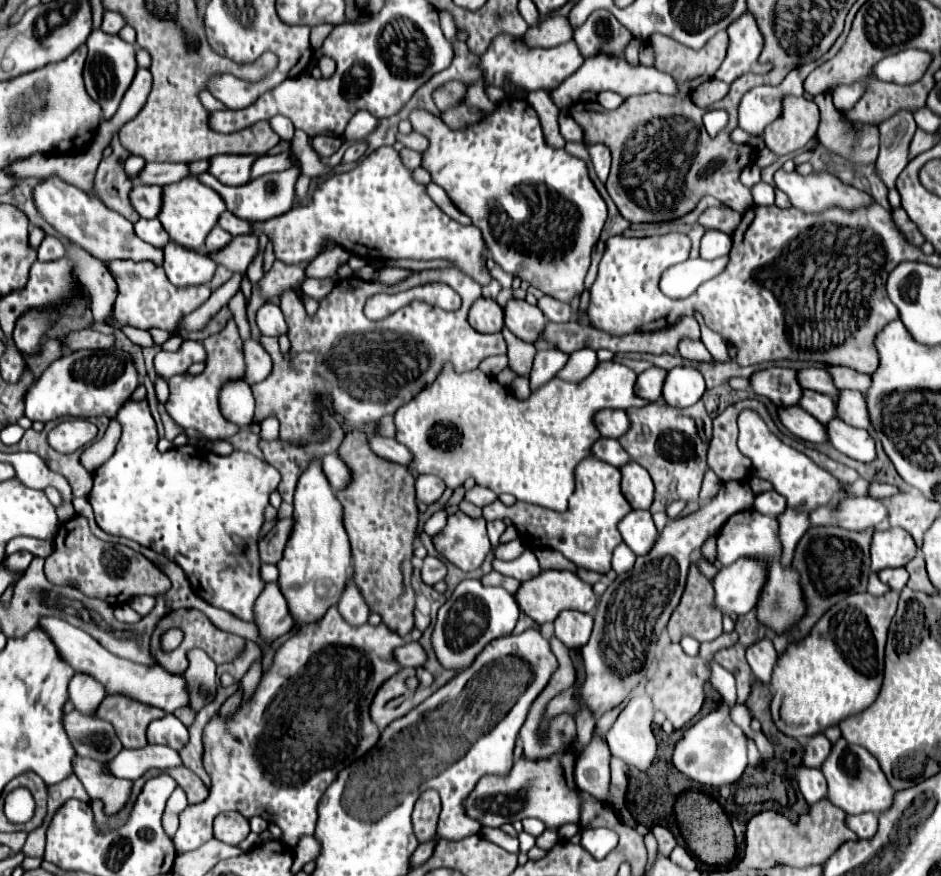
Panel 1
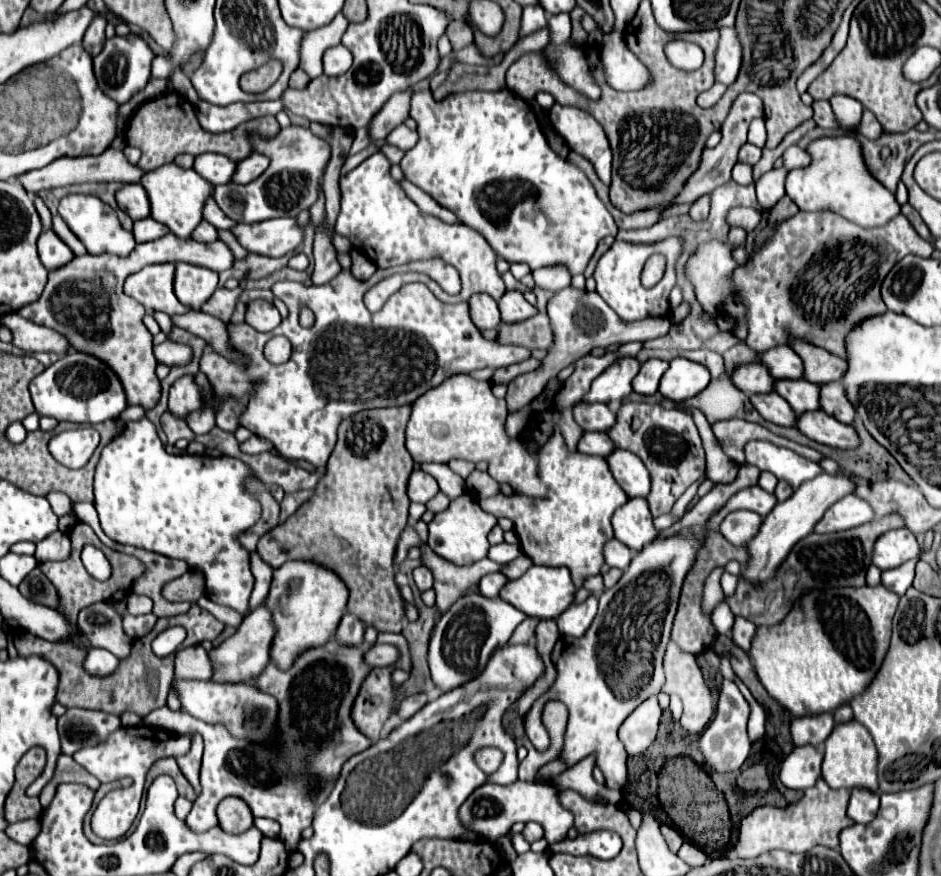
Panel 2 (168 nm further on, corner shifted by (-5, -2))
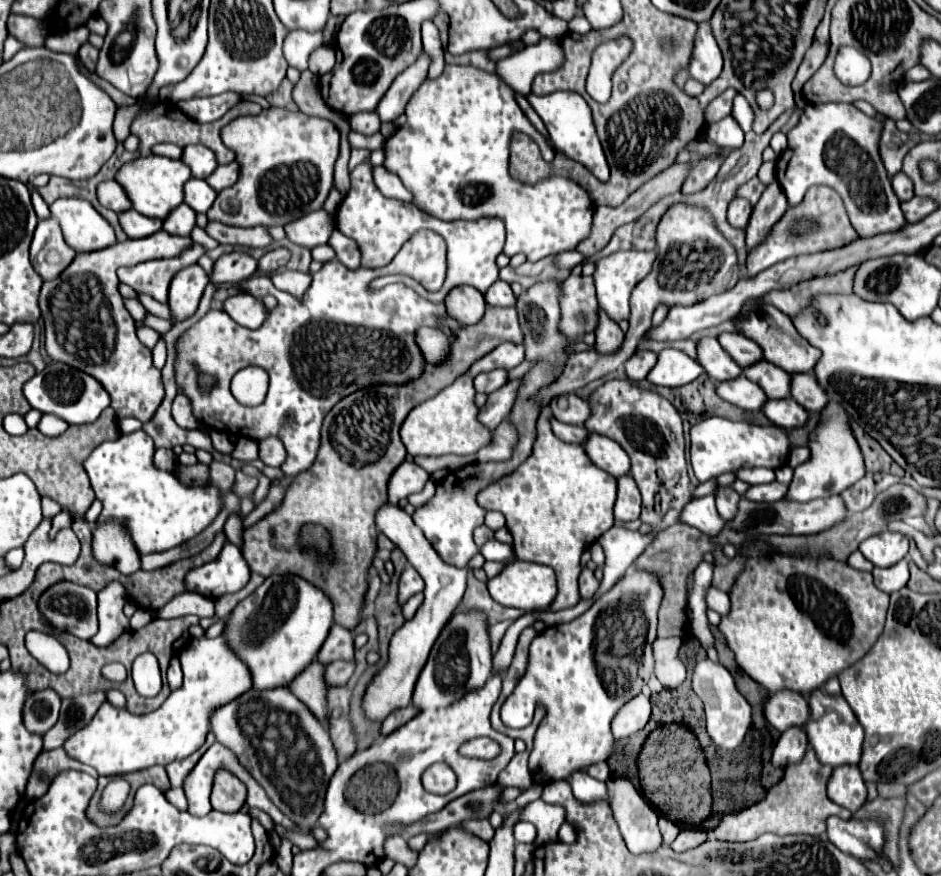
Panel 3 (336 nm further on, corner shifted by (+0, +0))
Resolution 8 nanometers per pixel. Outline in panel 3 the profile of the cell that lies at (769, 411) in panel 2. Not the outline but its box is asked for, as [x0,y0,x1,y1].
[717,376,767,412]

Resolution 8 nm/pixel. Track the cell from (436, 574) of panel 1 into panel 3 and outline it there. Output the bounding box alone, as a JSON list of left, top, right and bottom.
[399,566,423,602]

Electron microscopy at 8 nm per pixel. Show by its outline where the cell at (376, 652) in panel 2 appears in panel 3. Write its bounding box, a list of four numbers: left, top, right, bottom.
[325,660,355,686]

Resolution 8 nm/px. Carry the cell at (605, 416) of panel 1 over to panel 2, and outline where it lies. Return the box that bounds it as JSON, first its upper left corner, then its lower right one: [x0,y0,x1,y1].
[572,402,614,432]

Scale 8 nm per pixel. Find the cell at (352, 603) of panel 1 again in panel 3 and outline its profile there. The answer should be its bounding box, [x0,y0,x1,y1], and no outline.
[317,624,355,664]

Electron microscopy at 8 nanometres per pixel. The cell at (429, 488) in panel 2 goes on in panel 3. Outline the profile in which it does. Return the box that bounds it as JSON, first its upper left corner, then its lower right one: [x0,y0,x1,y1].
[389,462,429,506]

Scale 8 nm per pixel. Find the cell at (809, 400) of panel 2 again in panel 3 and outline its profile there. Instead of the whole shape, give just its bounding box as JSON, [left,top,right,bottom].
[743,360,791,400]

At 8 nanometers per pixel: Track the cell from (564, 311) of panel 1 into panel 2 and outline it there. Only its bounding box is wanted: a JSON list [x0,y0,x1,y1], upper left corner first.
[506,286,670,412]

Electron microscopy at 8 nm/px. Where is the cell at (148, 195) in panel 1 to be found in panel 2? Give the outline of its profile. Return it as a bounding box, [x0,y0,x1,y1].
[116,184,150,220]

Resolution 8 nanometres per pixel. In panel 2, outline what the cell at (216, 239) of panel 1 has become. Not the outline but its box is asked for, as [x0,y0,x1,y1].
[192,220,218,244]

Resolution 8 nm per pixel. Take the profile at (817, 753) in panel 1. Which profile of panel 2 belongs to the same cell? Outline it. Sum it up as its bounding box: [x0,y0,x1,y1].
[790,712,834,746]

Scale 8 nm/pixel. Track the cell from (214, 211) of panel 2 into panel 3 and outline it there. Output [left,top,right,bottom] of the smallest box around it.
[185,178,217,214]

